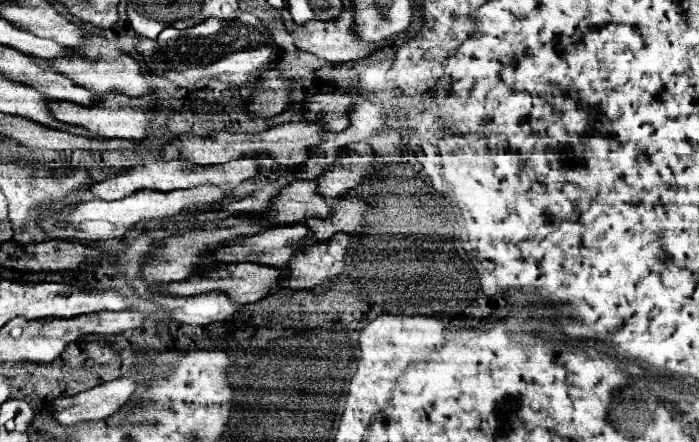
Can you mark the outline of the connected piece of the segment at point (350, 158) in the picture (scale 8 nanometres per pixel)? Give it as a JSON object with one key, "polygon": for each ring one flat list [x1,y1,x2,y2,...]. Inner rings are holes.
{"polygon":[[349,144,349,150,355,150,355,154,341,154,337,160,317,178,317,192,325,198,339,198,347,194,347,190,357,188,363,180,361,172,369,168,373,152,369,146,365,146,365,152,357,152,359,144]]}

